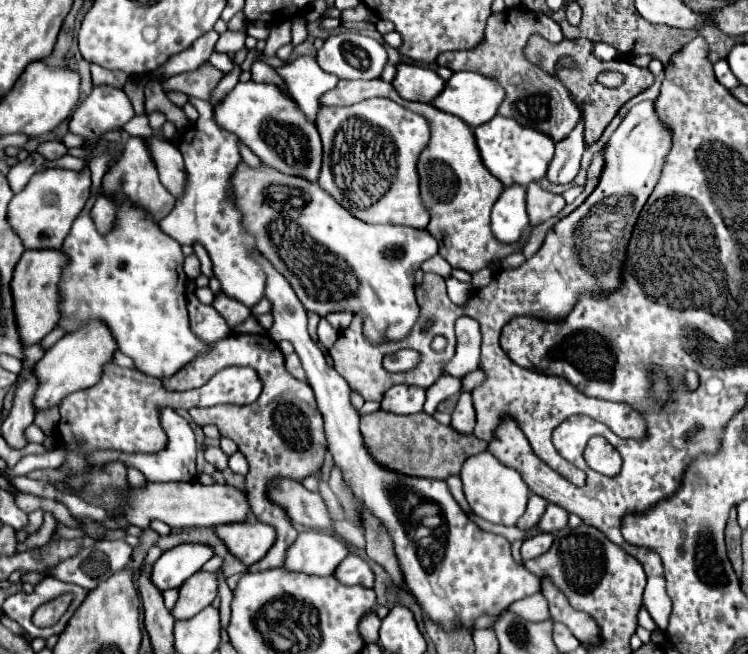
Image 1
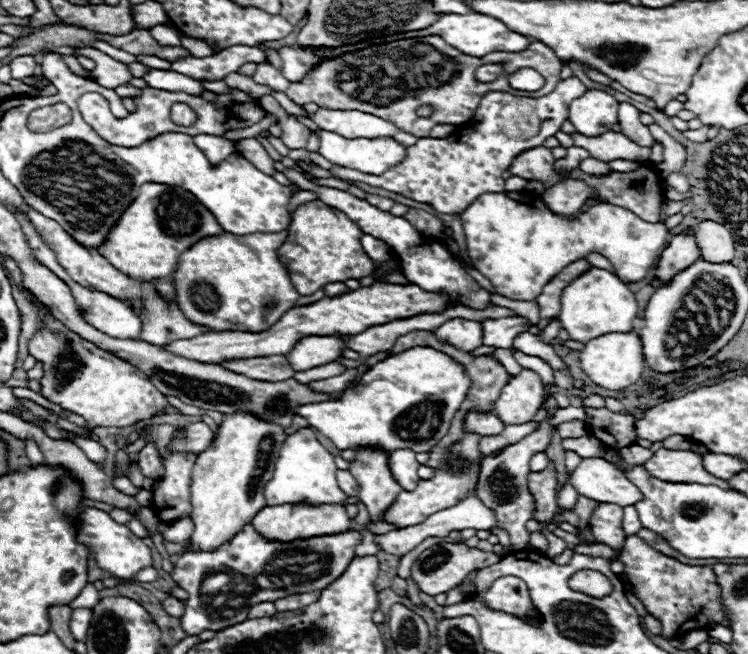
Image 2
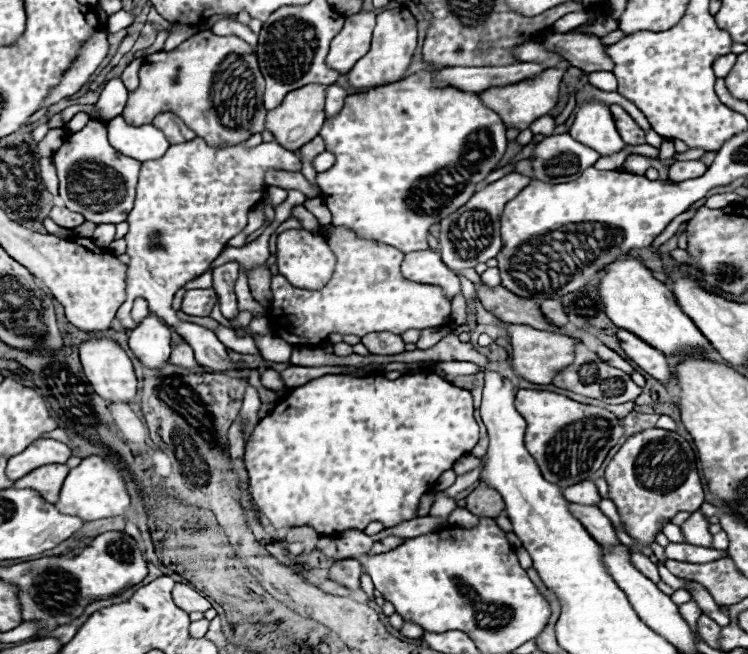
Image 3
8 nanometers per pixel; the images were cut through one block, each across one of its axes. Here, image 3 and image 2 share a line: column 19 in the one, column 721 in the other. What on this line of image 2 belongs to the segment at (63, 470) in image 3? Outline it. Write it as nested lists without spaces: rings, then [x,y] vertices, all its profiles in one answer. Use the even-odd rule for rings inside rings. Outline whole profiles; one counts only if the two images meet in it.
[[[660,448],[652,454],[648,462],[644,462],[644,468],[650,476],[660,478],[664,482],[698,482],[728,488],[726,480],[714,478],[702,468],[702,456],[684,450]]]

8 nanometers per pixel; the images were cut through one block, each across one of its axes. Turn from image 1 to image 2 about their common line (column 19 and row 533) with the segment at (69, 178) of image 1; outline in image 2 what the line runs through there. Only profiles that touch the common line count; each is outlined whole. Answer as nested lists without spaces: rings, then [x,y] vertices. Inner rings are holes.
[[[236,412],[222,416],[212,444],[198,454],[192,470],[192,520],[196,528],[190,540],[196,548],[210,550],[224,544],[266,506],[264,486],[274,474],[274,464],[286,436],[282,426],[264,422],[256,414]]]

